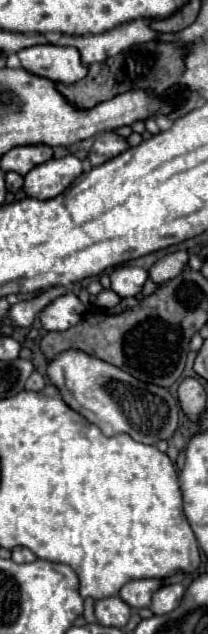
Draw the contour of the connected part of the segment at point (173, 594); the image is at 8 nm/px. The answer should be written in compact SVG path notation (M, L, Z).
M180 583L164 585L154 593L152 603L150 603L150 611L154 615L166 615L178 607L182 595L184 595L184 585L180 585Z

